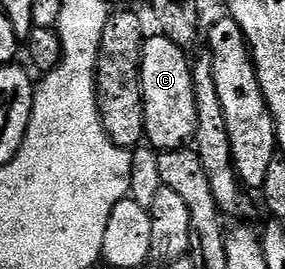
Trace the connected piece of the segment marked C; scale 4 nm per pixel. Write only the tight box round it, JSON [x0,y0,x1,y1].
[141,36,197,151]

